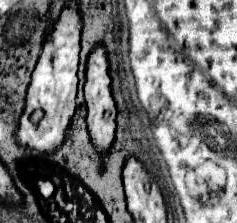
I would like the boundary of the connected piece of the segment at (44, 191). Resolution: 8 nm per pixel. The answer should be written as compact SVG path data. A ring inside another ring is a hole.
M38 177L33 180L33 185L42 198L49 199L55 192L56 186L50 179Z

